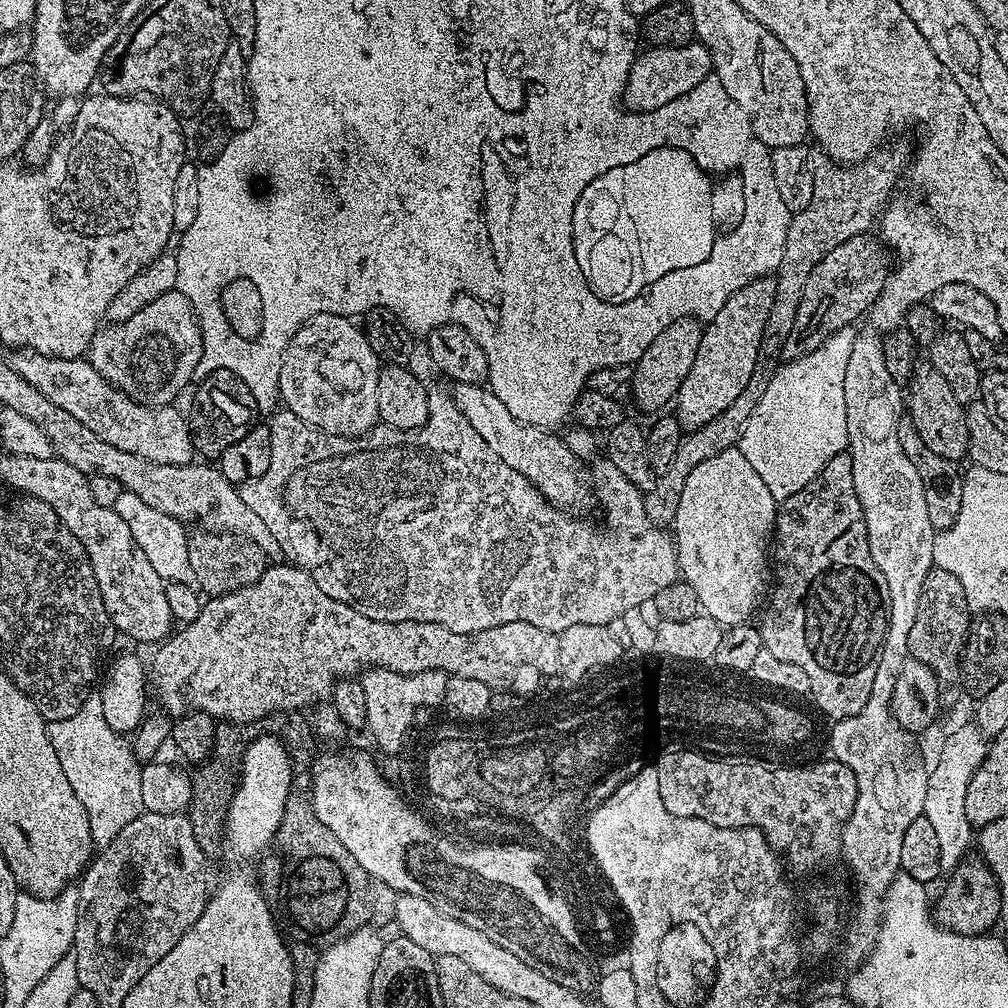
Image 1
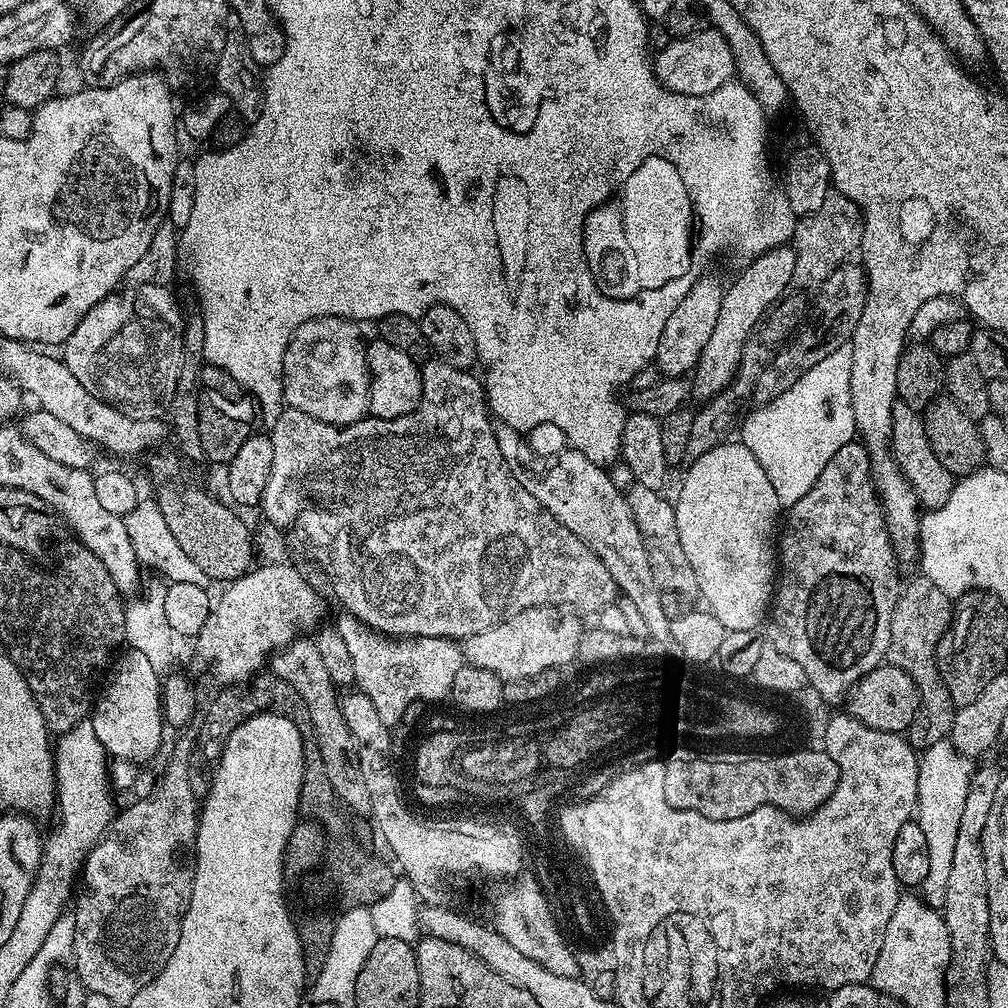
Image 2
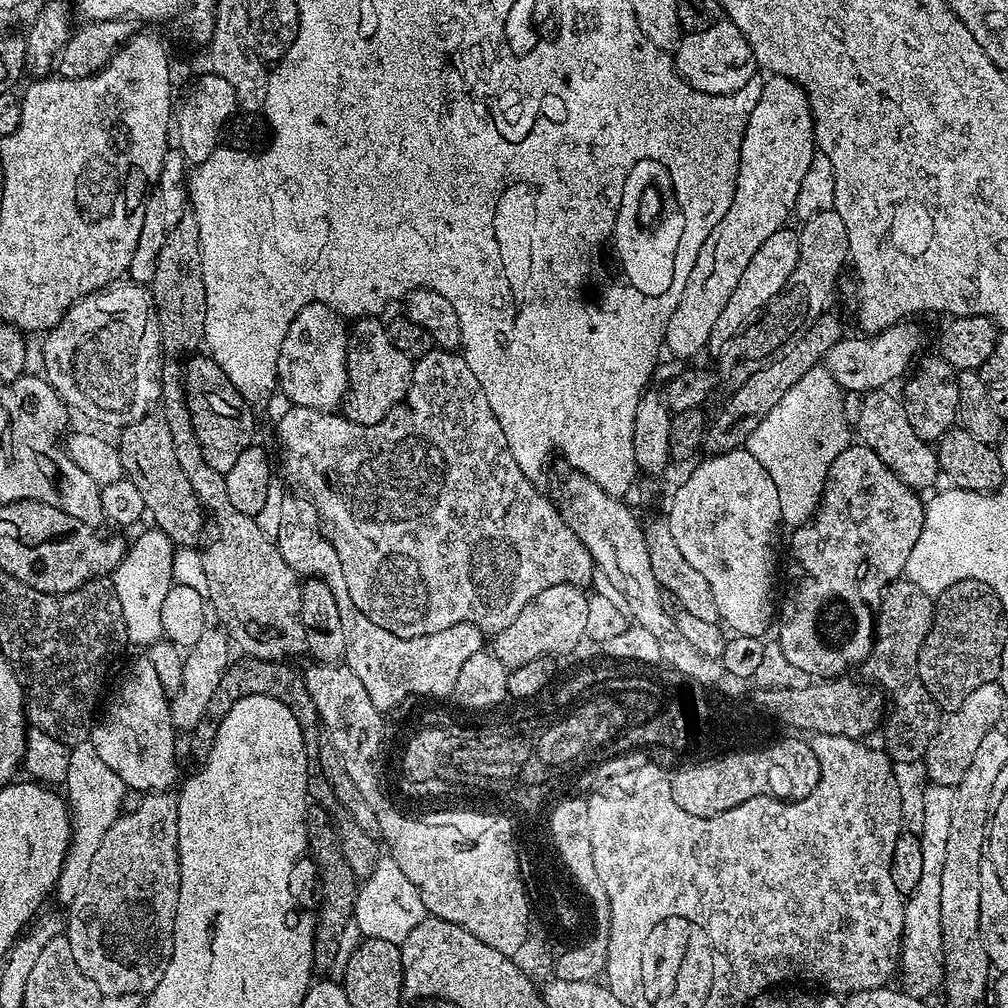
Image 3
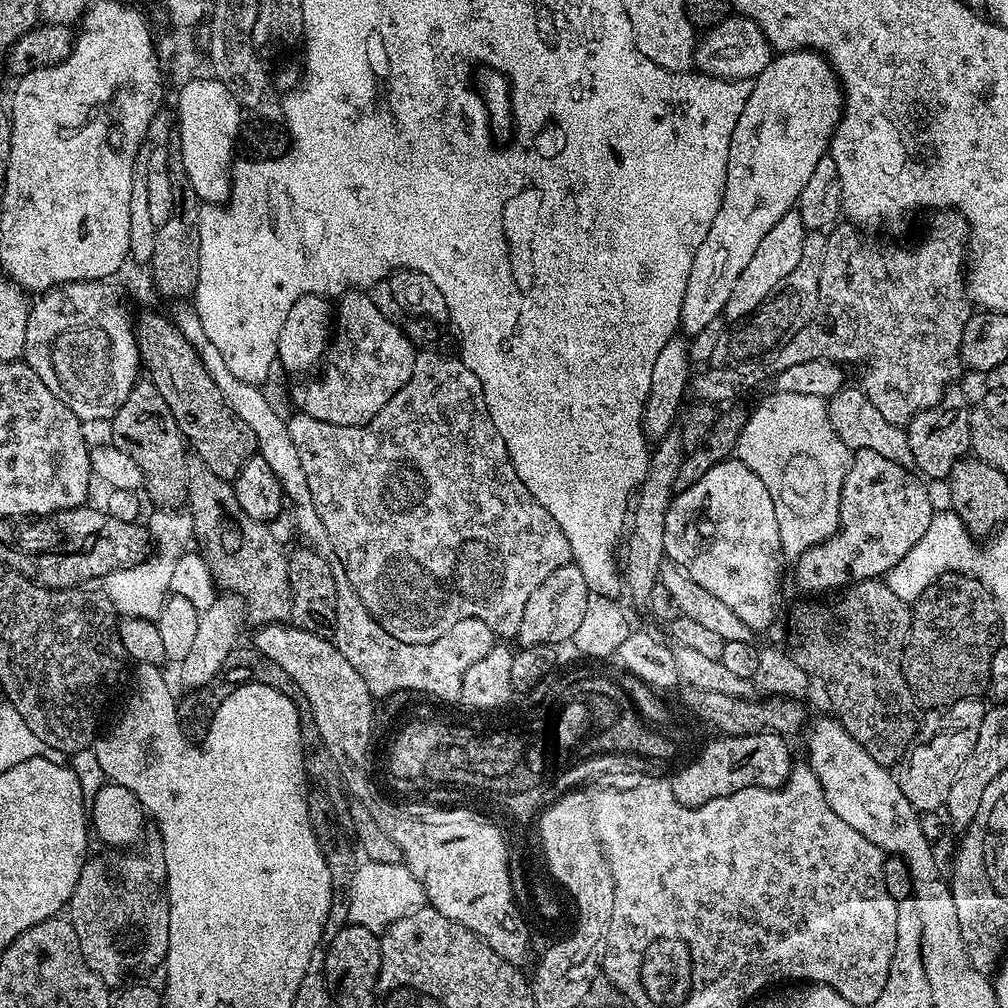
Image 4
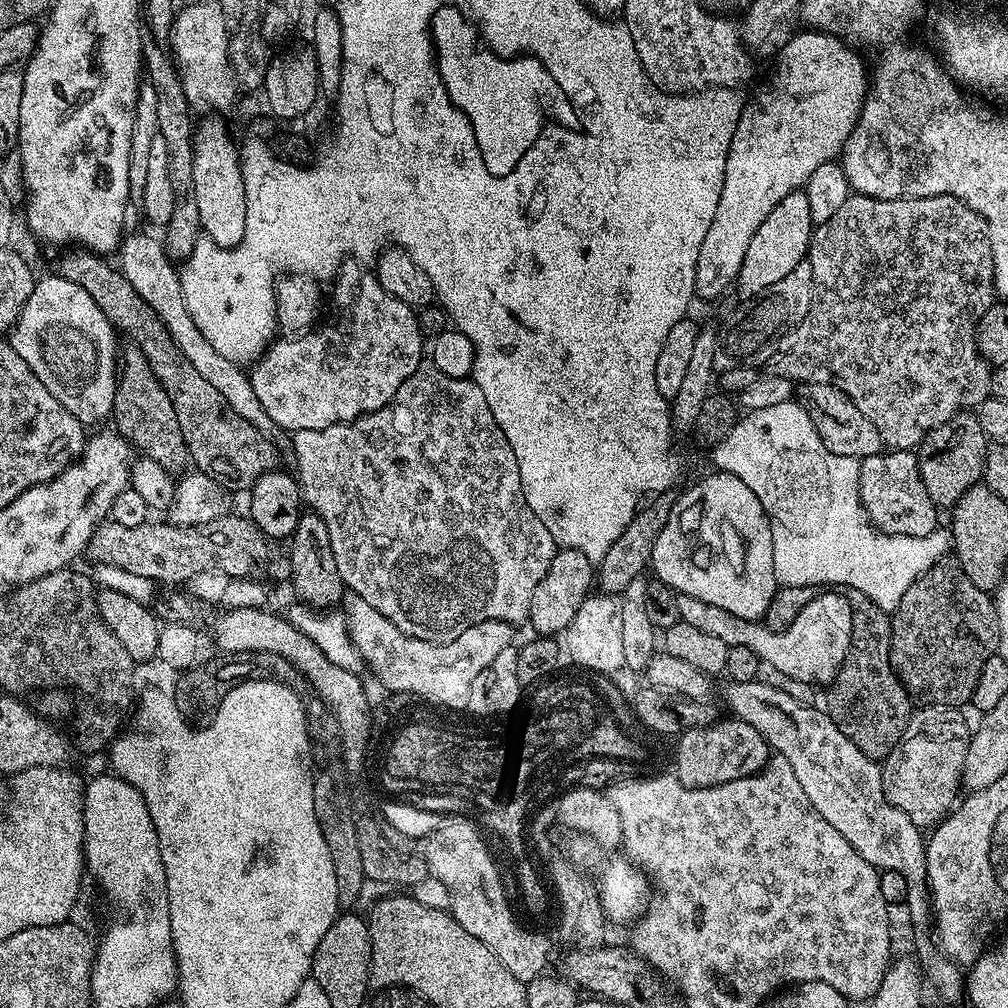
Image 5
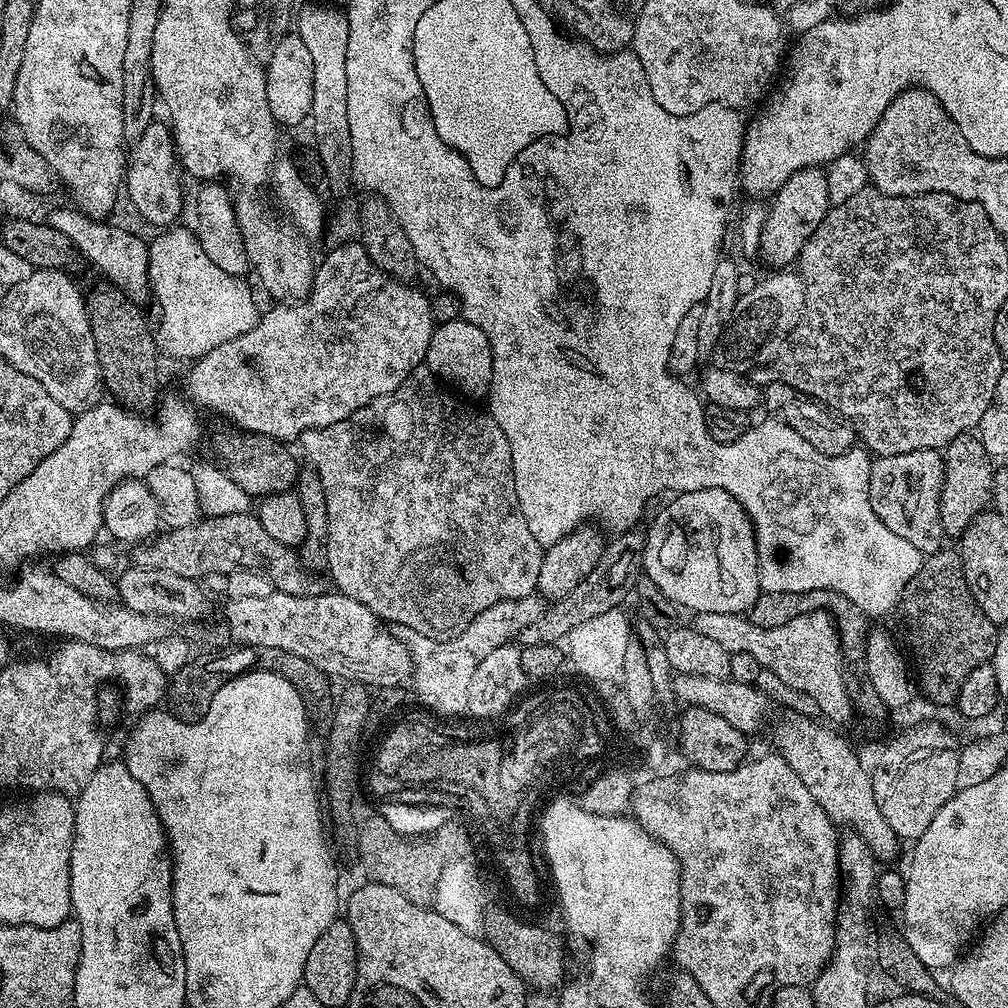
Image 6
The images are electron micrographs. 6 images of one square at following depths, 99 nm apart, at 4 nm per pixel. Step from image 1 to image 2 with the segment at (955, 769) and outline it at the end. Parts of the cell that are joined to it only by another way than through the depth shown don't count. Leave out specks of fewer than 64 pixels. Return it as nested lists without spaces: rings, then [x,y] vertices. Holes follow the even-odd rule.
[[[936,745],[932,753],[918,758],[918,794],[916,795],[915,823],[922,826],[922,834],[926,837],[926,847],[930,850],[930,874],[926,874],[926,882],[922,882],[919,891],[929,908],[943,909],[946,898],[946,882],[950,879],[950,865],[954,859],[954,846],[958,839],[958,822],[962,819],[962,806],[966,806],[966,794],[970,790],[970,782],[974,771],[969,757],[960,753],[955,746]]]

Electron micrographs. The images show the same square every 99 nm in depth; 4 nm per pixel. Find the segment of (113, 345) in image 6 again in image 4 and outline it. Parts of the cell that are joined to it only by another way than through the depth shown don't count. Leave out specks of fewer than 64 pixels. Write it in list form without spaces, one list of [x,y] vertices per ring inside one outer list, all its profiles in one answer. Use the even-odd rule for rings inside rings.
[[[137,379],[128,401],[112,415],[110,427],[111,444],[138,462],[138,468],[144,475],[143,491],[148,492],[149,498],[156,503],[153,505],[160,510],[172,510],[183,505],[188,499],[186,441],[178,422],[174,422],[174,414],[170,414],[170,406],[166,406],[166,401],[158,394],[151,380]]]

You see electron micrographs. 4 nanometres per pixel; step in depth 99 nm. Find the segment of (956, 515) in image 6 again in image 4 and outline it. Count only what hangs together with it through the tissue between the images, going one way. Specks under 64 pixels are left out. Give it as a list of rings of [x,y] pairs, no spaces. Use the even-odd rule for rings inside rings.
[[[960,386],[947,388],[944,397],[932,408],[922,410],[908,421],[906,431],[912,455],[912,464],[921,477],[947,481],[952,467],[969,455],[971,438],[968,425],[969,404]]]

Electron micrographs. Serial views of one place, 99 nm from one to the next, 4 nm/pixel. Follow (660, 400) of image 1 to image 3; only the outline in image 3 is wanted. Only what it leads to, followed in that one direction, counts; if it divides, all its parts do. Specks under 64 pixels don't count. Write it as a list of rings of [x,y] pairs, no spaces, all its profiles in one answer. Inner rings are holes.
[[[769,75],[751,116],[750,131],[744,135],[745,169],[737,205],[723,217],[720,228],[712,231],[702,259],[696,260],[696,272],[692,272],[692,280],[688,280],[683,297],[678,298],[664,331],[664,348],[684,360],[708,348],[714,322],[718,322],[718,314],[722,314],[726,302],[730,302],[730,294],[734,286],[738,286],[742,270],[746,270],[758,246],[762,246],[774,230],[789,223],[790,210],[796,207],[798,186],[818,151],[808,95],[790,78]]]

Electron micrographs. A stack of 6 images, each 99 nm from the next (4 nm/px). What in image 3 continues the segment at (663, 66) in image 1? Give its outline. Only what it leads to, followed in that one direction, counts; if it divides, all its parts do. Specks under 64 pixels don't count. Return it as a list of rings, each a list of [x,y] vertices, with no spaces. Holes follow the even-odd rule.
[[[721,18],[714,26],[701,32],[689,32],[681,35],[674,48],[674,67],[677,74],[691,88],[706,94],[730,94],[742,90],[742,86],[746,86],[746,82],[750,82],[750,78],[757,75],[758,72],[756,59],[753,58],[750,50],[750,42],[746,42],[742,30],[738,30],[738,26],[734,26],[727,18]]]

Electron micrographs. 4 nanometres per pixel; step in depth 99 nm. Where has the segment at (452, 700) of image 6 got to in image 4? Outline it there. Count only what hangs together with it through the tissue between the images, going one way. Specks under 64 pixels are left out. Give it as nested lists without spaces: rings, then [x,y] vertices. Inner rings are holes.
[[[336,555],[328,556],[330,570],[334,573],[334,586],[338,586],[338,606],[336,607],[336,626],[334,629],[334,643],[336,649],[362,674],[362,682],[366,682],[368,689],[375,692],[391,692],[394,688],[423,688],[440,693],[440,696],[452,696],[459,688],[460,678],[480,661],[485,654],[498,642],[496,633],[478,618],[462,618],[453,628],[446,630],[442,638],[429,644],[411,644],[398,642],[362,606],[362,598],[350,586],[350,578],[346,578],[346,566]]]

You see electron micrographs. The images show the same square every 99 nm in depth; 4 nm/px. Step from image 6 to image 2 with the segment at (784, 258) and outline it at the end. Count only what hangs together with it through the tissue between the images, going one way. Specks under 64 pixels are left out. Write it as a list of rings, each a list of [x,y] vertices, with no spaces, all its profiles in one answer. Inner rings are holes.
[[[787,243],[776,247],[768,246],[764,253],[753,255],[752,261],[741,267],[733,284],[725,287],[722,298],[722,310],[718,310],[718,323],[706,346],[702,346],[702,354],[695,368],[690,373],[691,395],[700,402],[712,402],[721,392],[732,386],[736,371],[740,368],[740,359],[744,353],[744,343],[752,333],[752,327],[767,313],[786,290],[790,282],[790,274],[794,274],[796,250]]]

